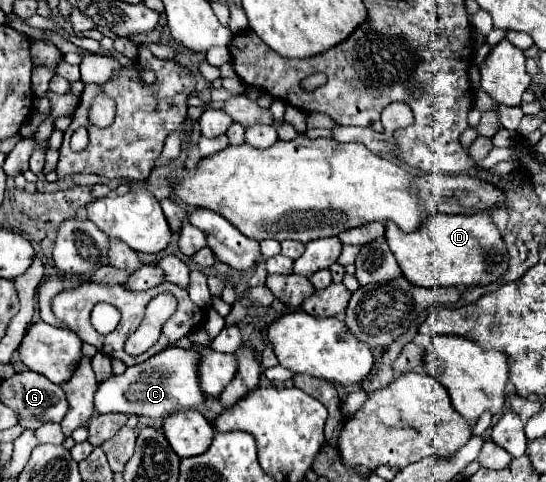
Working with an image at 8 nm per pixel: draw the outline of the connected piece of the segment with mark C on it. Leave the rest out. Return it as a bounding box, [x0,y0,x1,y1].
[95,346,205,418]

